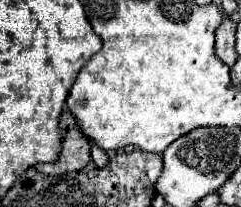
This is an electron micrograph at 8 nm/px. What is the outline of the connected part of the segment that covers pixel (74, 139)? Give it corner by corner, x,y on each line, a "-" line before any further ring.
63,109
59,127
63,133
63,141
57,161
35,165
35,169
45,175
63,175
71,171
81,171
91,161
91,153
89,153
91,145
87,143
87,137
79,133
79,129
75,127
75,119
71,117
69,109

